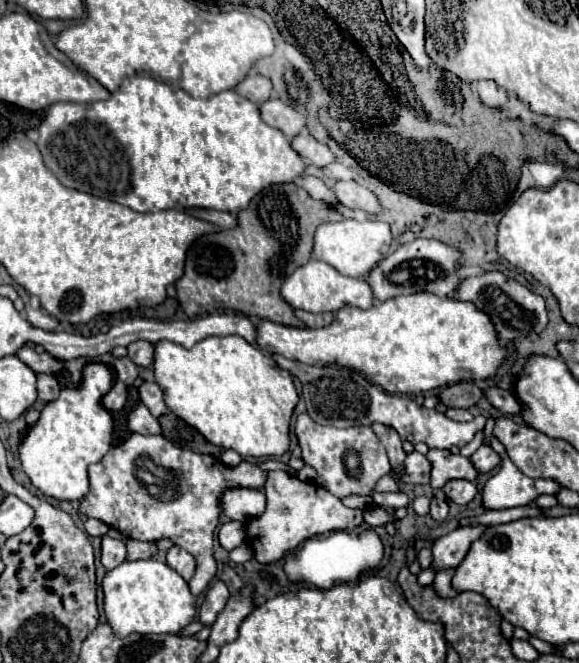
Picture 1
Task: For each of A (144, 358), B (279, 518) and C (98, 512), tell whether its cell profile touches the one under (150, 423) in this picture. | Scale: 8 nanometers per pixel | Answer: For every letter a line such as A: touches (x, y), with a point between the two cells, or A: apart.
A: apart
B: apart
C: touches (146, 434)

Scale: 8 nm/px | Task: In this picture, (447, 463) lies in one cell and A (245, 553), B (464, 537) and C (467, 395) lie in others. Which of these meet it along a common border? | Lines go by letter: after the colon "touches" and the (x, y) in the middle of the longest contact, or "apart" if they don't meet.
A: apart
B: apart
C: apart

